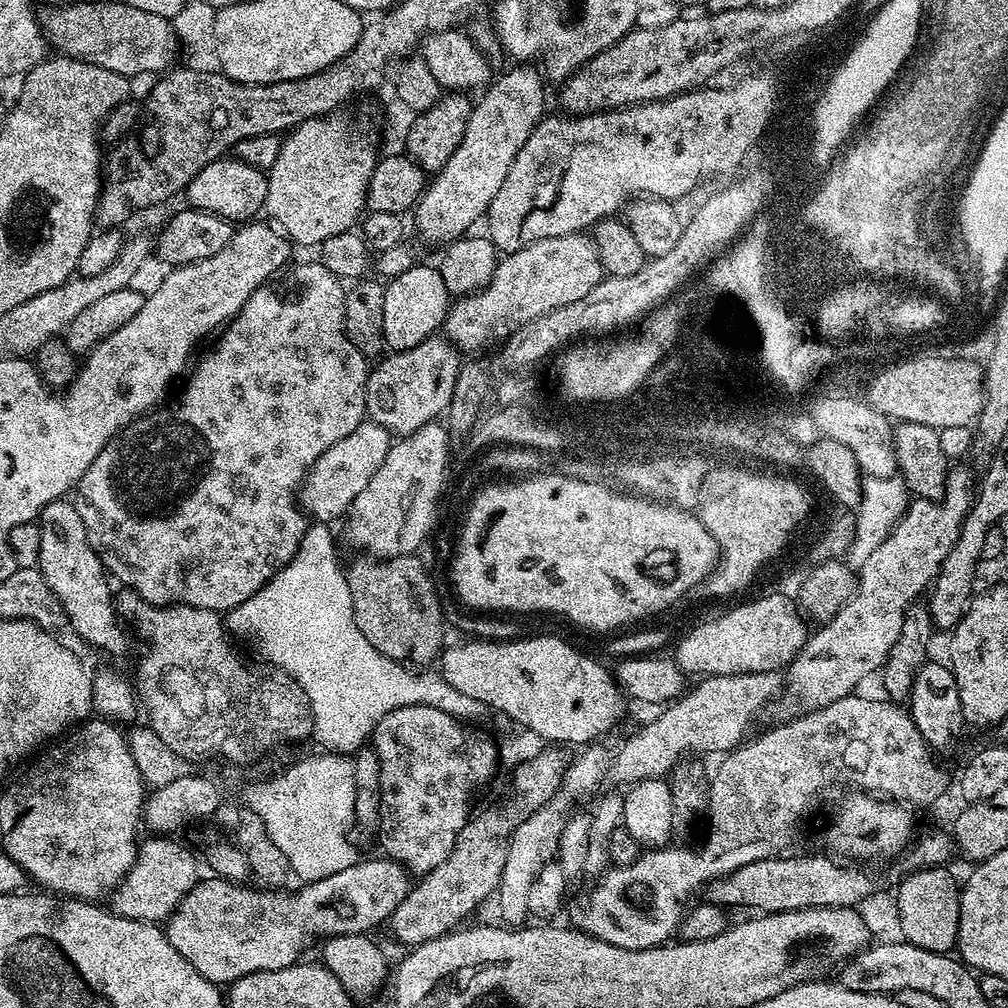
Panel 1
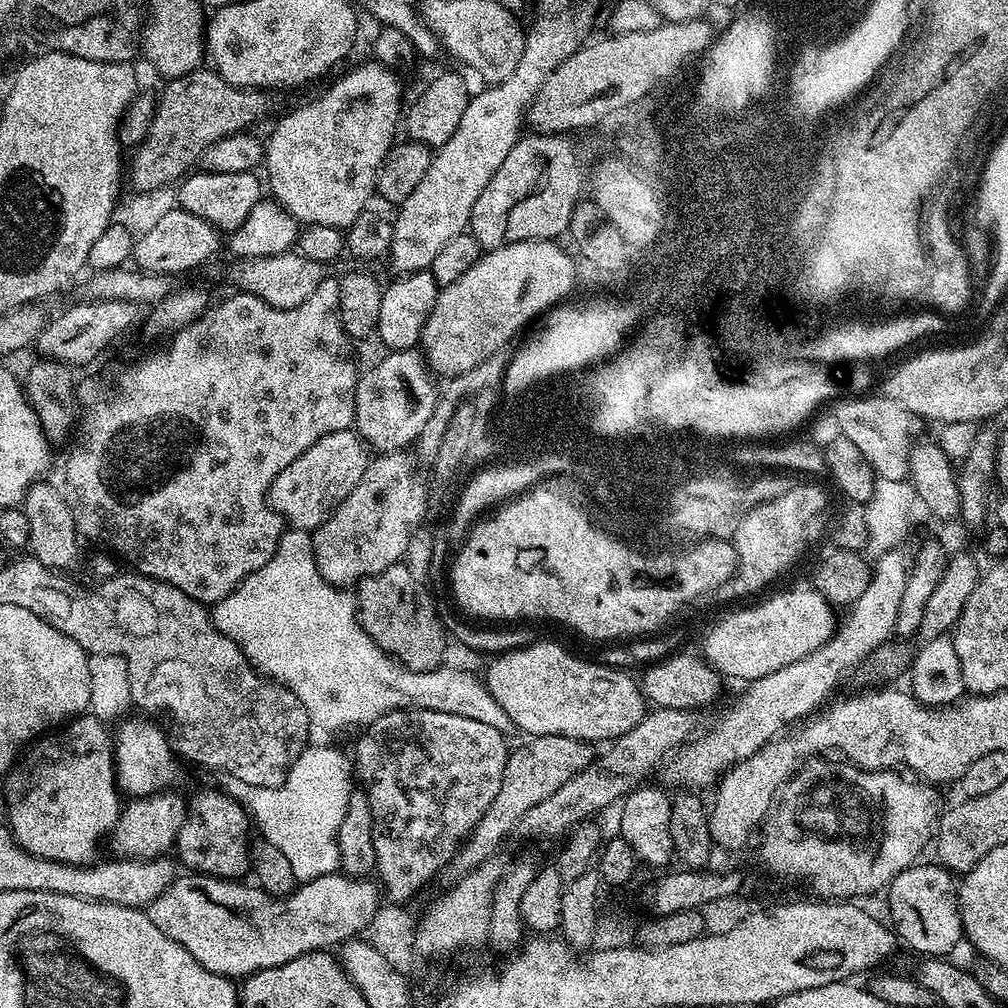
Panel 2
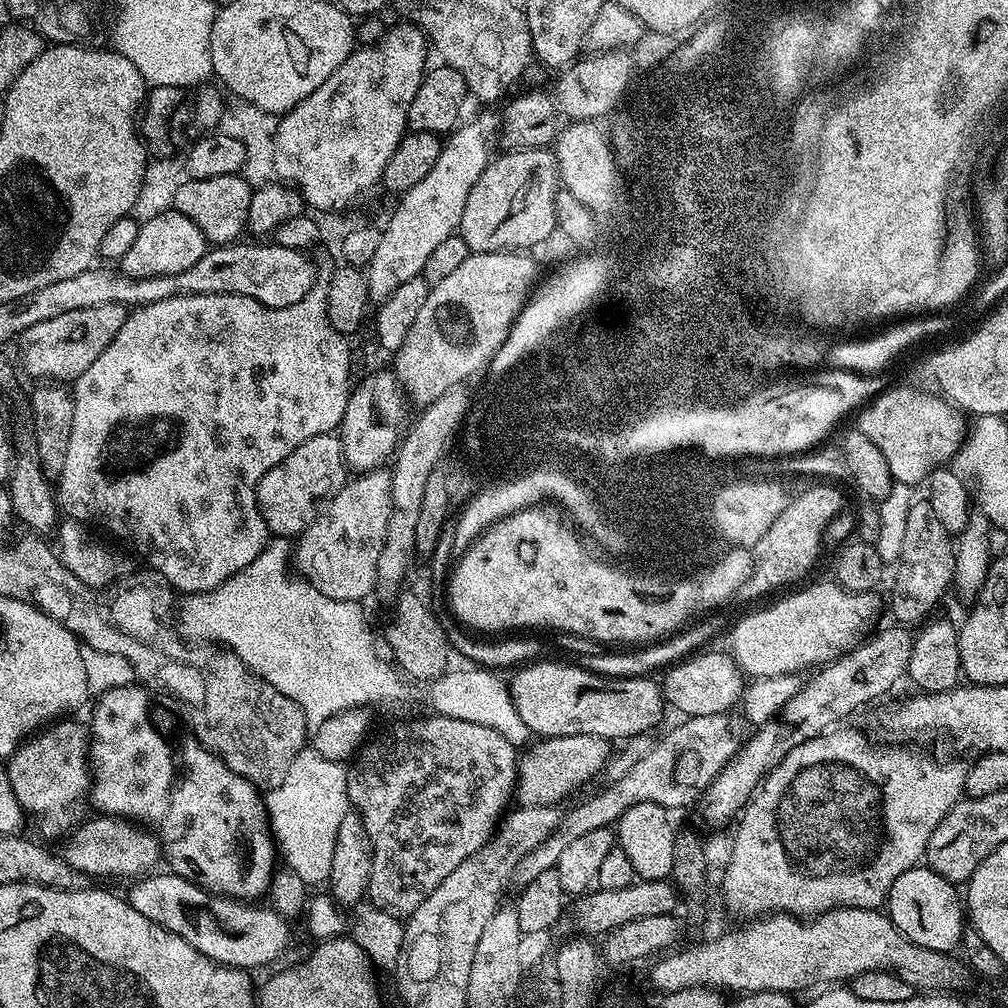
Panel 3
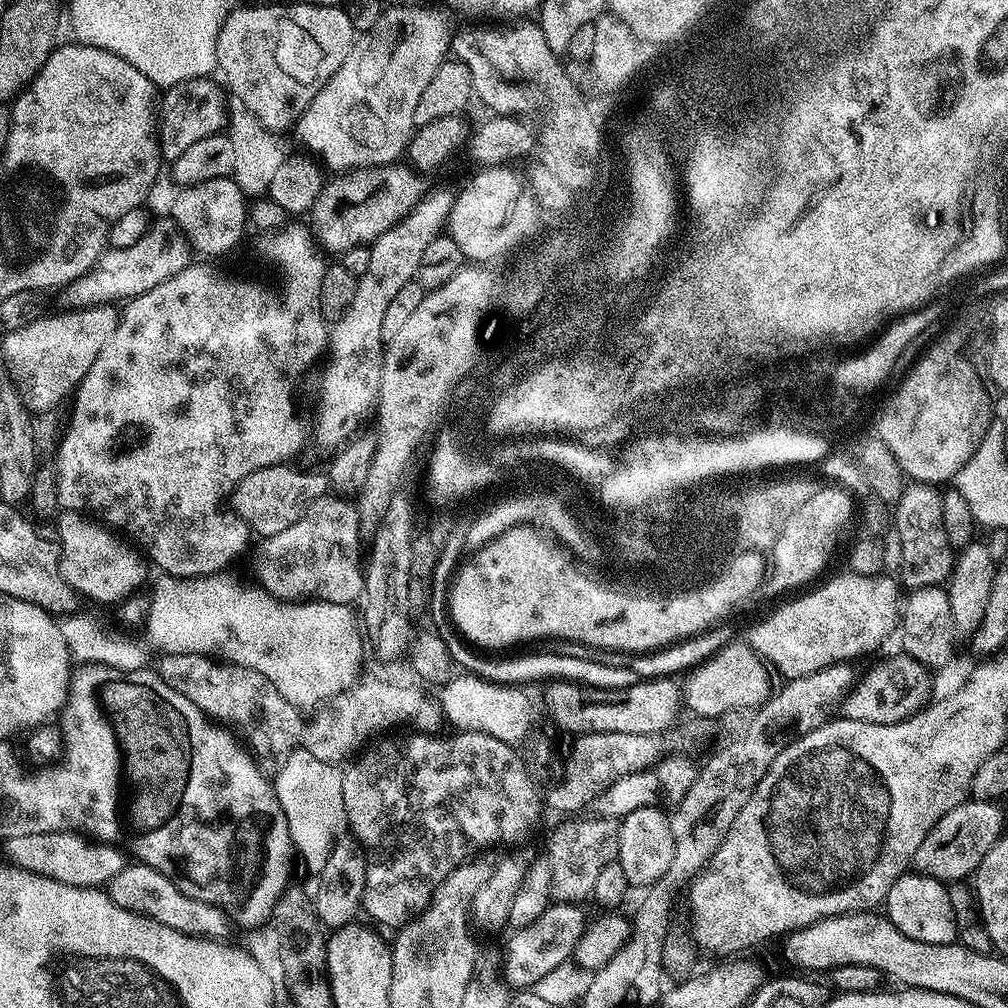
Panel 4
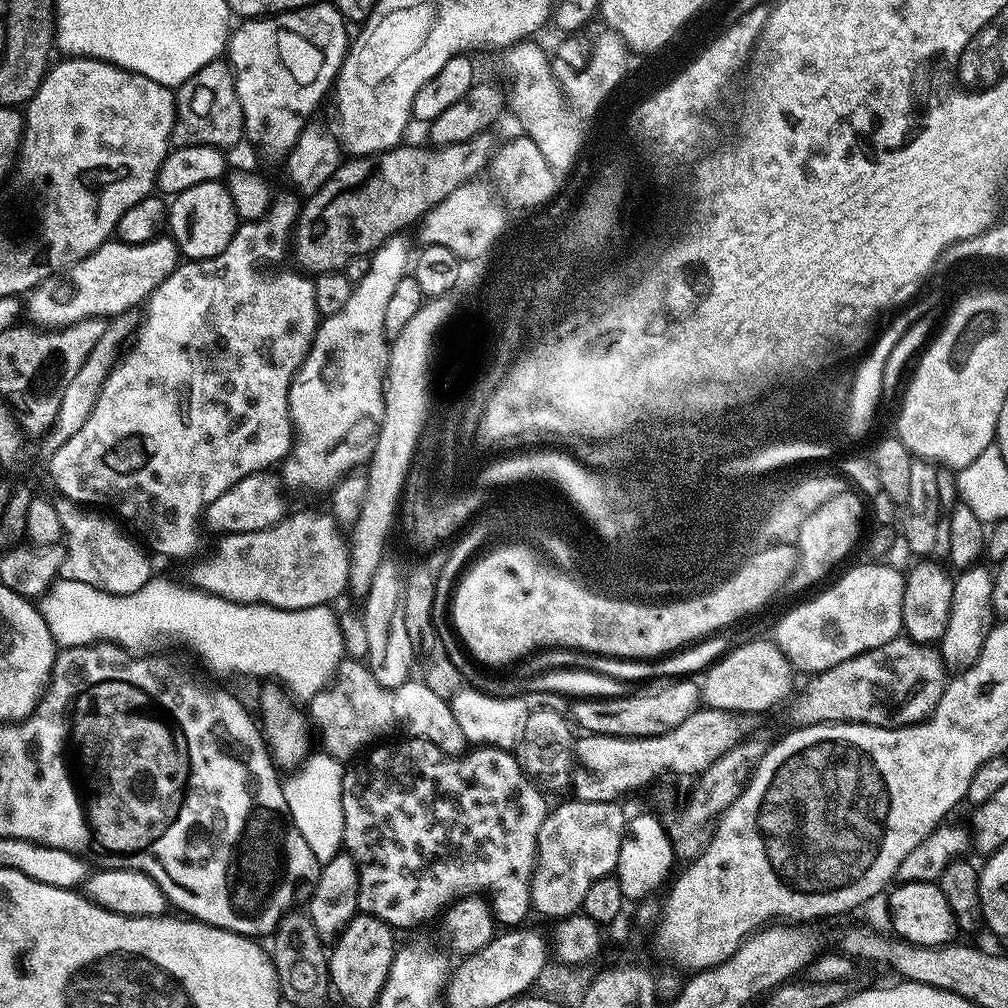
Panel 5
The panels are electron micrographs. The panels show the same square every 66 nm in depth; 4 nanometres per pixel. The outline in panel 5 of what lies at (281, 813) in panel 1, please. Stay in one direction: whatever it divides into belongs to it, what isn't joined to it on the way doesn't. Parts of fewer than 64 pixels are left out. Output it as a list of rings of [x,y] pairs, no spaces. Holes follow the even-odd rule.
[[[327,754],[309,755],[308,759],[283,781],[284,797],[294,826],[306,838],[306,846],[321,865],[330,858],[341,855],[344,843],[344,819],[342,818],[342,778],[346,768],[341,761]]]

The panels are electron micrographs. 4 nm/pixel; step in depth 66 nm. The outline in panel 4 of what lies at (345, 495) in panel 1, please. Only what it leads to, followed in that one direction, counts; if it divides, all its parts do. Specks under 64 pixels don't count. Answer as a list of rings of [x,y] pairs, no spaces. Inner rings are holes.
[[[295,463],[271,464],[246,474],[242,482],[236,484],[230,497],[230,505],[237,517],[245,520],[257,537],[263,538],[282,534],[289,526],[294,526],[304,515],[306,509],[315,504],[329,491],[330,481],[323,471],[307,472],[304,468],[295,468]]]

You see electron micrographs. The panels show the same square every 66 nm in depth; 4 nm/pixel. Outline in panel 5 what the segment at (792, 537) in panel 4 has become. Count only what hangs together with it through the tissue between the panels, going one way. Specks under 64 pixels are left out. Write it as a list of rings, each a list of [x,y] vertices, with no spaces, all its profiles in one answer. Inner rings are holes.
[[[856,490],[836,494],[801,522],[794,539],[796,565],[788,578],[789,589],[800,592],[818,583],[832,567],[843,565],[853,555],[856,539],[860,536],[860,523],[864,520],[864,504],[860,500],[864,501]],[[840,548],[844,548],[845,554],[836,556]]]

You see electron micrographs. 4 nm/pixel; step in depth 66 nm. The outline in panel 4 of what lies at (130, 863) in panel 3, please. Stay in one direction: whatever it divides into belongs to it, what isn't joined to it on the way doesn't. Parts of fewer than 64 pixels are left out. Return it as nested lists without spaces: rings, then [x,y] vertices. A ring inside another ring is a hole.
[[[47,832],[22,834],[3,841],[2,848],[8,855],[9,865],[33,872],[75,888],[103,889],[126,867],[125,853],[119,847],[99,843],[78,832]]]

